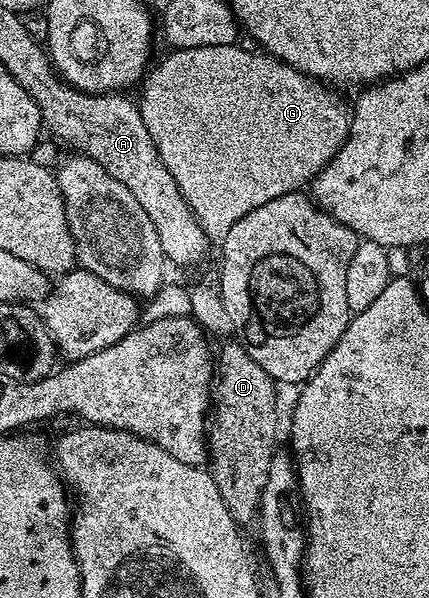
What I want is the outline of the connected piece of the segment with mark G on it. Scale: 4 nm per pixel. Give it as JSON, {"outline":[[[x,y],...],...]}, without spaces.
{"outline":[[[235,44],[233,46],[201,46],[183,50],[171,49],[169,53],[170,55],[163,62],[155,61],[143,77],[140,83],[142,98],[140,97],[138,107],[144,116],[144,124],[148,127],[148,132],[160,152],[160,160],[164,160],[168,172],[172,172],[184,200],[192,208],[196,220],[204,228],[207,239],[211,243],[223,242],[228,236],[228,231],[232,229],[232,224],[236,224],[236,220],[248,216],[248,212],[260,208],[260,204],[268,204],[268,200],[276,200],[285,194],[301,191],[303,187],[313,182],[314,175],[319,174],[340,152],[340,148],[350,134],[351,107],[347,103],[345,106],[334,95],[337,93],[331,87],[319,82],[317,78],[309,78],[308,75],[302,74],[278,58],[270,57],[265,52],[253,54],[252,51],[245,50],[242,44]]]}

